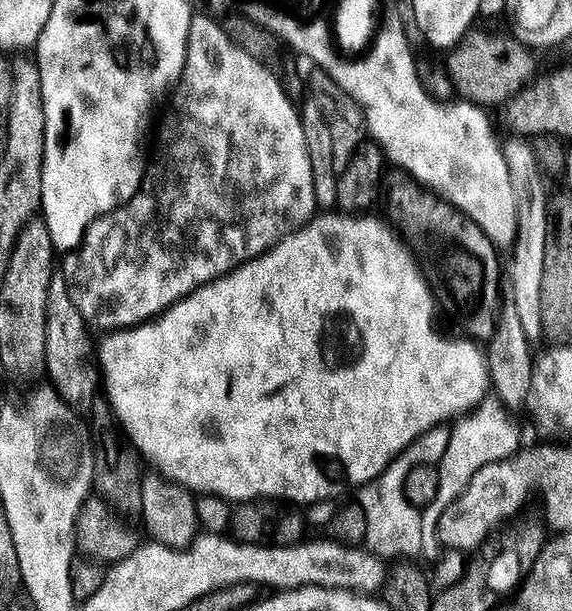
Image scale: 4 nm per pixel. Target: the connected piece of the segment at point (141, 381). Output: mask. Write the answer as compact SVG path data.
M325 212L320 216L314 217L308 226L303 226L295 233L290 234L288 238L283 239L278 246L273 247L265 254L260 254L258 258L252 258L250 262L245 262L238 266L236 270L230 274L224 274L221 278L216 278L213 282L199 287L194 294L189 294L186 298L177 301L170 310L165 310L158 318L151 322L143 322L139 326L130 326L128 330L115 330L104 335L105 338L95 350L95 358L101 361L99 367L100 377L103 379L103 394L107 399L114 419L121 421L121 426L125 429L125 434L130 438L132 449L146 463L150 462L152 469L162 477L172 482L177 482L186 489L196 492L201 496L212 496L214 498L224 498L233 504L242 502L252 502L254 500L284 500L289 504L312 504L322 500L332 499L334 496L333 489L340 482L350 482L354 488L360 488L366 482L373 482L383 473L398 454L404 450L410 449L414 445L413 442L420 434L437 426L440 422L445 422L448 418L456 419L458 416L468 415L476 410L491 390L489 366L486 362L486 355L483 353L482 347L476 341L464 340L460 342L457 338L444 338L437 331L437 326L433 323L433 317L439 314L439 303L433 293L432 286L429 285L429 279L423 273L422 267L419 265L418 259L415 257L412 249L407 245L406 239L392 225L388 226L381 218L365 218L366 216L358 216L348 212Z

